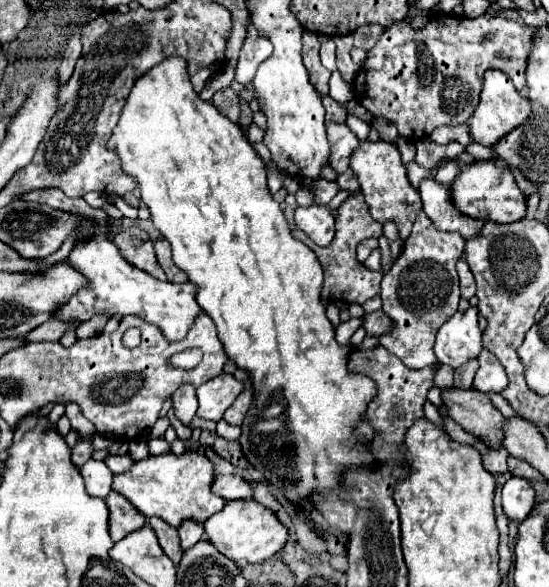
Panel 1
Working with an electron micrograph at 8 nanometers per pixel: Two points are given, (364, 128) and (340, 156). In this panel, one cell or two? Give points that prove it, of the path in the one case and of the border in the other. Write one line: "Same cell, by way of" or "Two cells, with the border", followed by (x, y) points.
Two cells, with the border (345, 123), (349, 126), (350, 130), (352, 130), (352, 132), (356, 134), (360, 142)

